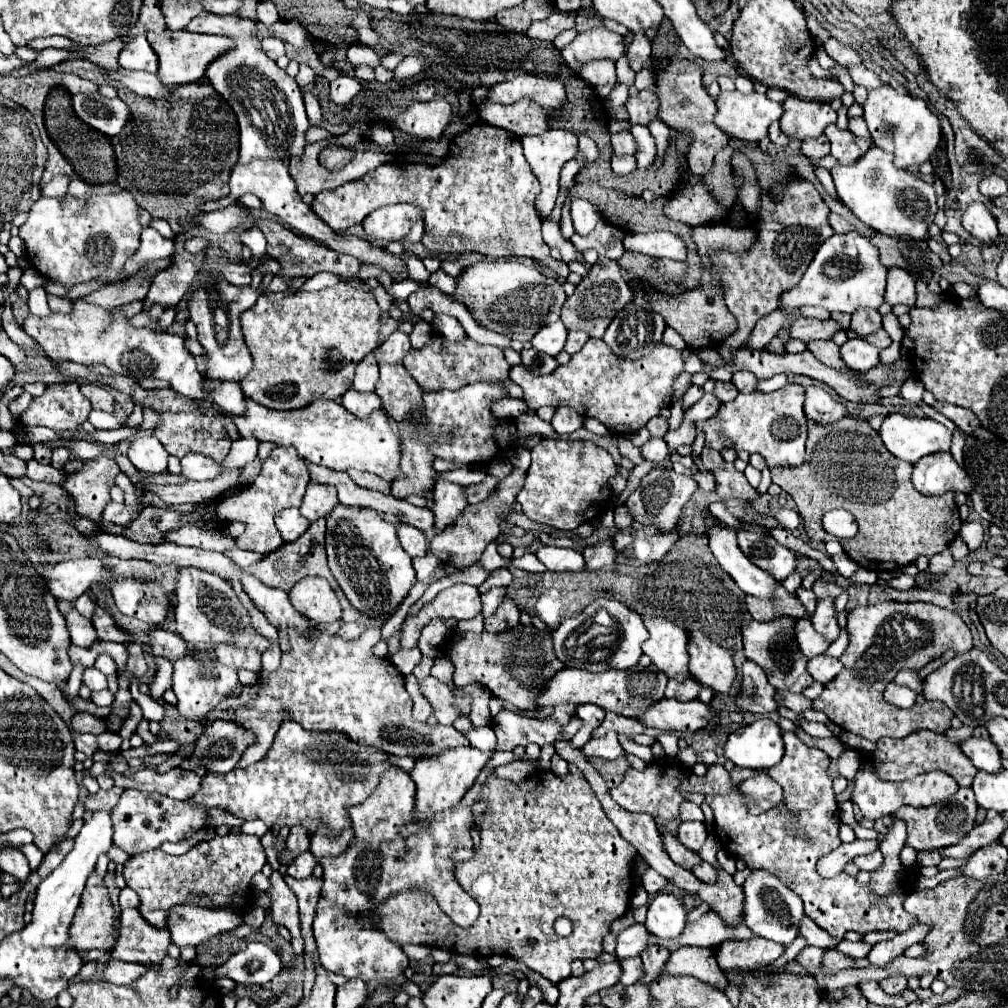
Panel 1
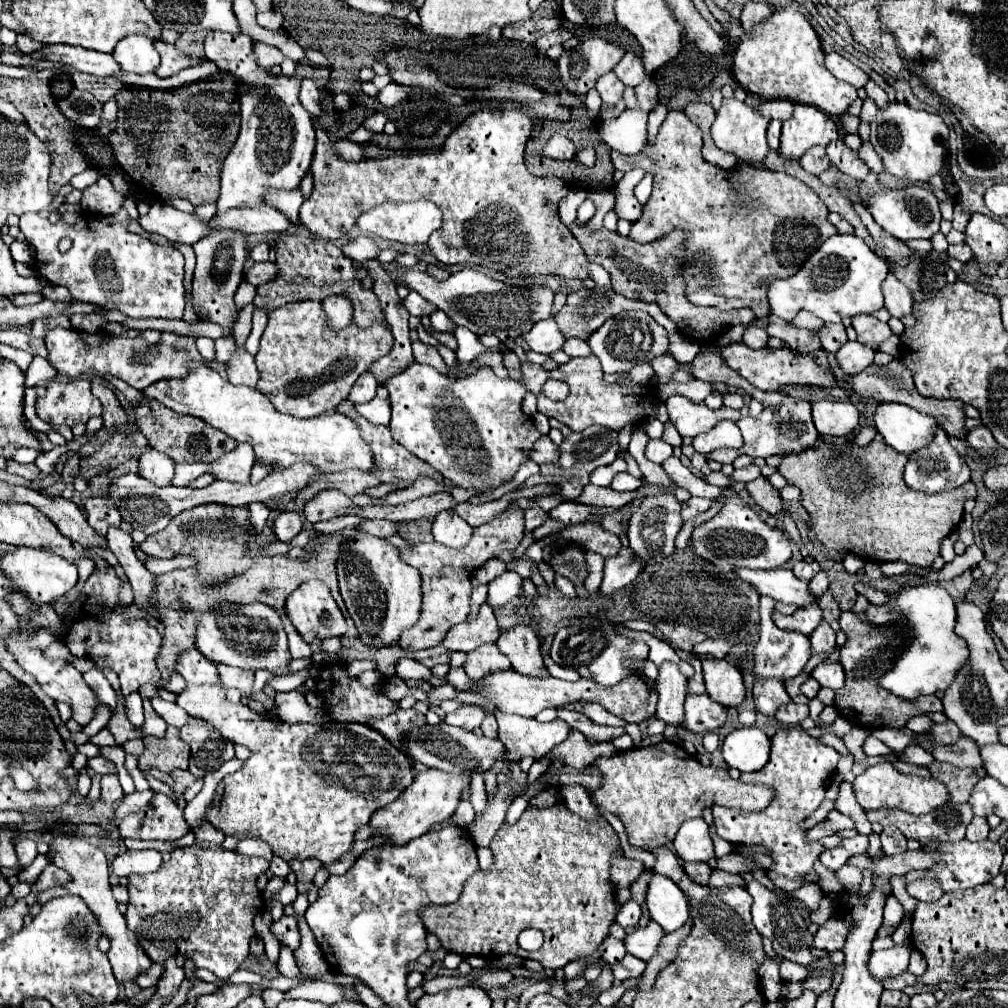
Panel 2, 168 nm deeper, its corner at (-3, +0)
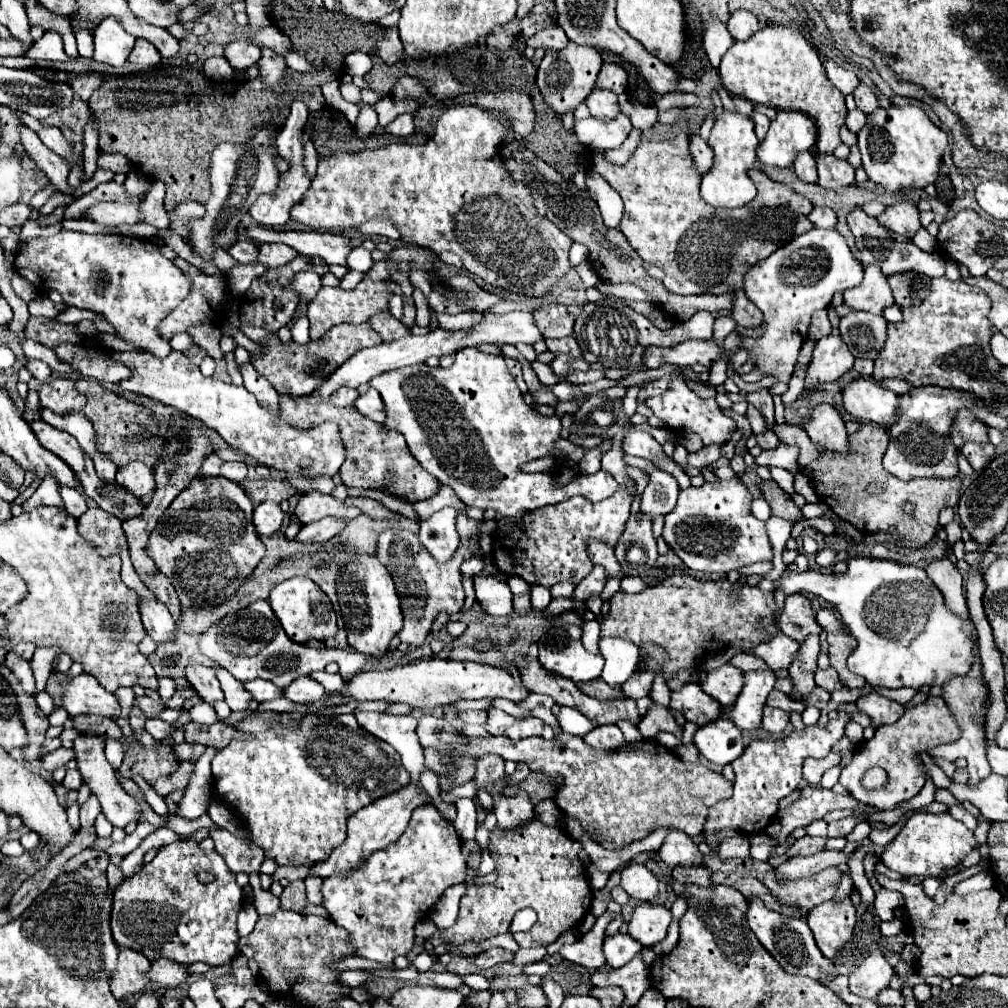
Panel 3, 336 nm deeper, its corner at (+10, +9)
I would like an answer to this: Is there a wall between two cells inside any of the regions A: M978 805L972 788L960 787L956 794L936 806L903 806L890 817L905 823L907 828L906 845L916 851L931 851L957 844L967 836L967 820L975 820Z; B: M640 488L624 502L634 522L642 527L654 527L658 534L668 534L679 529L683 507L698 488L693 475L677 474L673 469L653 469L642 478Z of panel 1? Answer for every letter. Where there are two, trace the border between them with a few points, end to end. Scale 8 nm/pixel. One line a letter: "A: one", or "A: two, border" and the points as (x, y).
A: one
B: one

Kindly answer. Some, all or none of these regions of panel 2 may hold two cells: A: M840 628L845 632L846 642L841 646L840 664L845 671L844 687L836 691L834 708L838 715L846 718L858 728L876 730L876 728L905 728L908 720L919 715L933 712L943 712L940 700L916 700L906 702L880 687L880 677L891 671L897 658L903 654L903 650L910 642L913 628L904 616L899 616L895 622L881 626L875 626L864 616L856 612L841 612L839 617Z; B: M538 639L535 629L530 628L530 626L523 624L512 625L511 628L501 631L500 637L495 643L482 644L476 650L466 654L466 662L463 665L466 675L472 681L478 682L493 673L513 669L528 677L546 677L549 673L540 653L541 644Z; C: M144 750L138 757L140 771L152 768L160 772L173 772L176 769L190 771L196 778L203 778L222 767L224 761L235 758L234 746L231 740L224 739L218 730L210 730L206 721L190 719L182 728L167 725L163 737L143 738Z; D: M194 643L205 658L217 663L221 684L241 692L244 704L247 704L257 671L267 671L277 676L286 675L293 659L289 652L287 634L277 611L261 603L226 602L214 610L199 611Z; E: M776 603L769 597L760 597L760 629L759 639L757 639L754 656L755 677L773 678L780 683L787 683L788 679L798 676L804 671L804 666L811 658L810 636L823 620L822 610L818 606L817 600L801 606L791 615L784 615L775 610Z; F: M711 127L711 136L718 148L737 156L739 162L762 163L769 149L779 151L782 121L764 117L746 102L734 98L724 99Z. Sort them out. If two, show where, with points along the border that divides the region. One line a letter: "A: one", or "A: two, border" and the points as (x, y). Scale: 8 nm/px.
A: one
B: two, border (495, 643), (509, 659), (512, 668)
C: two, border (179, 729), (179, 736), (190, 748), (187, 770)
D: two, border (217, 663), (226, 663), (255, 672)
E: two, border (774, 608), (770, 612), (770, 617), (780, 628), (801, 631), (809, 636)
F: two, border (771, 119), (766, 129), (766, 141), (769, 148)

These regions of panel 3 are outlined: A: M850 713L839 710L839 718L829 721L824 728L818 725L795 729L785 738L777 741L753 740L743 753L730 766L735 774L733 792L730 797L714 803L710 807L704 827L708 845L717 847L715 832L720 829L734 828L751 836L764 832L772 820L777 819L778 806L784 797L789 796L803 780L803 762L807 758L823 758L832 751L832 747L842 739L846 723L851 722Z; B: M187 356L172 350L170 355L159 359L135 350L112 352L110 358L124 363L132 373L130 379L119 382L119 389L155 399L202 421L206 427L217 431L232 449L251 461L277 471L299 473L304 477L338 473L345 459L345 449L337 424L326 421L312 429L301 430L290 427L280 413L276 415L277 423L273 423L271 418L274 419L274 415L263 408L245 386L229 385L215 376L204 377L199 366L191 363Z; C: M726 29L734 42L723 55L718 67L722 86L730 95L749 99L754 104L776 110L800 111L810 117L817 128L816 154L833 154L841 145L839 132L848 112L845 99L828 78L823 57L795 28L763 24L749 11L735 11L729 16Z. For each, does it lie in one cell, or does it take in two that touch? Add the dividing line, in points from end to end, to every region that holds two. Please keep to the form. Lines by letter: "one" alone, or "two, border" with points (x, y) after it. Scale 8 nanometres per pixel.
A: one
B: one
C: two, border (761, 24), (759, 29), (748, 38), (734, 41)

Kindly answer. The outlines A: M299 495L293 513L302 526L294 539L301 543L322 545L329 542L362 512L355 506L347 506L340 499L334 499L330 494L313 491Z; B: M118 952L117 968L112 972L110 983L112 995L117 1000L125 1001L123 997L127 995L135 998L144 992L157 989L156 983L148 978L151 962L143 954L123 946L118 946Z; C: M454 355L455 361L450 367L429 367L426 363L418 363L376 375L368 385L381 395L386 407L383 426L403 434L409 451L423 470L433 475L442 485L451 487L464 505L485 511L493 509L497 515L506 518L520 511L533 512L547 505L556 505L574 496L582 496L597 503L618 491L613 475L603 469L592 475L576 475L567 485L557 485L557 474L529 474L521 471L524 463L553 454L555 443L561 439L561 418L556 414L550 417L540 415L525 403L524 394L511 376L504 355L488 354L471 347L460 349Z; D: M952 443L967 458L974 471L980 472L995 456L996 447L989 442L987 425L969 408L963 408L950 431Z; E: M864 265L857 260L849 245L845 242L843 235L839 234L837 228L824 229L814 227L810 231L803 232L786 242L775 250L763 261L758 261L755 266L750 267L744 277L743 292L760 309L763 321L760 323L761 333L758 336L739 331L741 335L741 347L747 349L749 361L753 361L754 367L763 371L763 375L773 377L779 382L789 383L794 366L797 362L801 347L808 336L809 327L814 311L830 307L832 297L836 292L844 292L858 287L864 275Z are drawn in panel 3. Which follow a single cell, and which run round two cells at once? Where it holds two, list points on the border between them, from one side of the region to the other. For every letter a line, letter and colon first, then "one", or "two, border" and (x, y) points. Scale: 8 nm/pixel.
A: two, border (346, 523), (335, 517), (324, 517), (302, 525)
B: one
C: one
D: two, border (988, 442), (967, 441), (960, 449)
E: one

